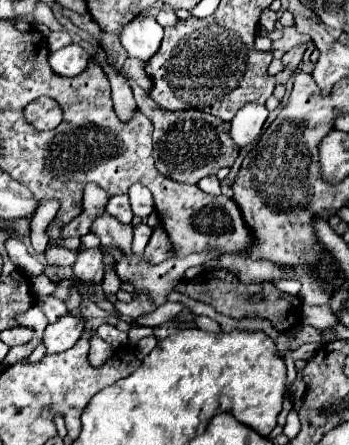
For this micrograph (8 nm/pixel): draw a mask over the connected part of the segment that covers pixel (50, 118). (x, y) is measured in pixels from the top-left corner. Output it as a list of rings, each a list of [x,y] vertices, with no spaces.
[[[36,98],[34,102],[30,102],[30,106],[26,106],[24,118],[30,120],[36,130],[52,130],[62,121],[63,113],[52,98]]]

